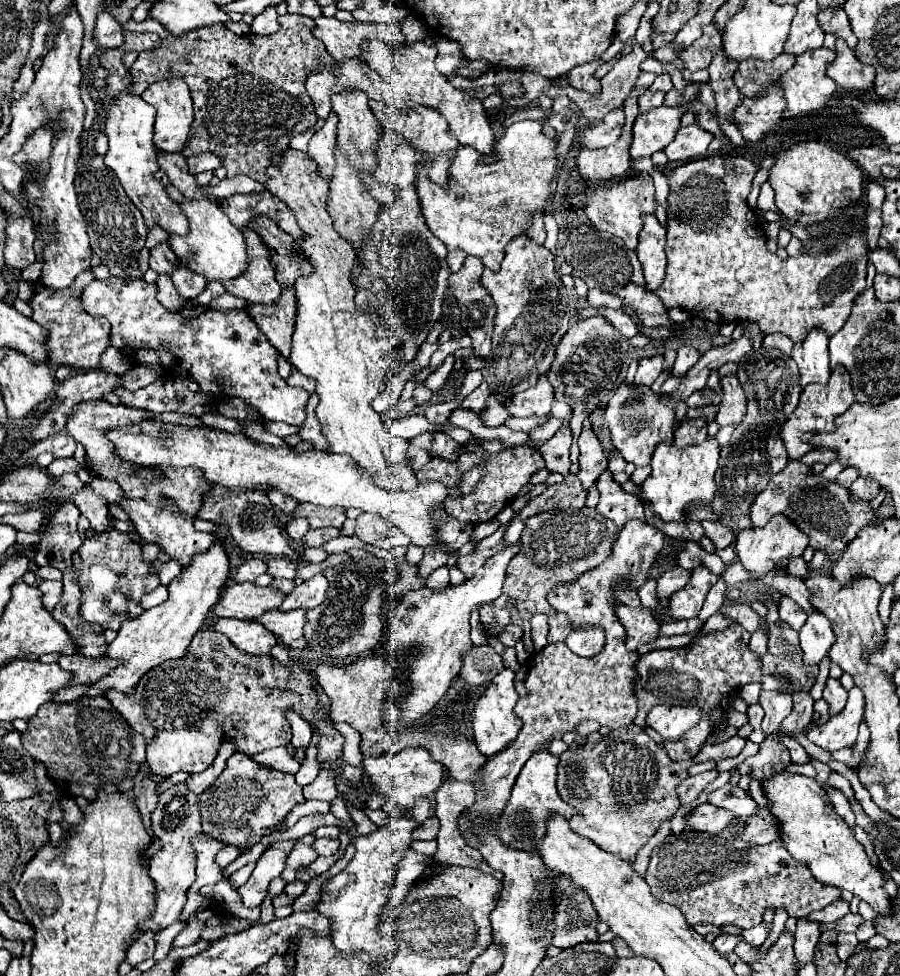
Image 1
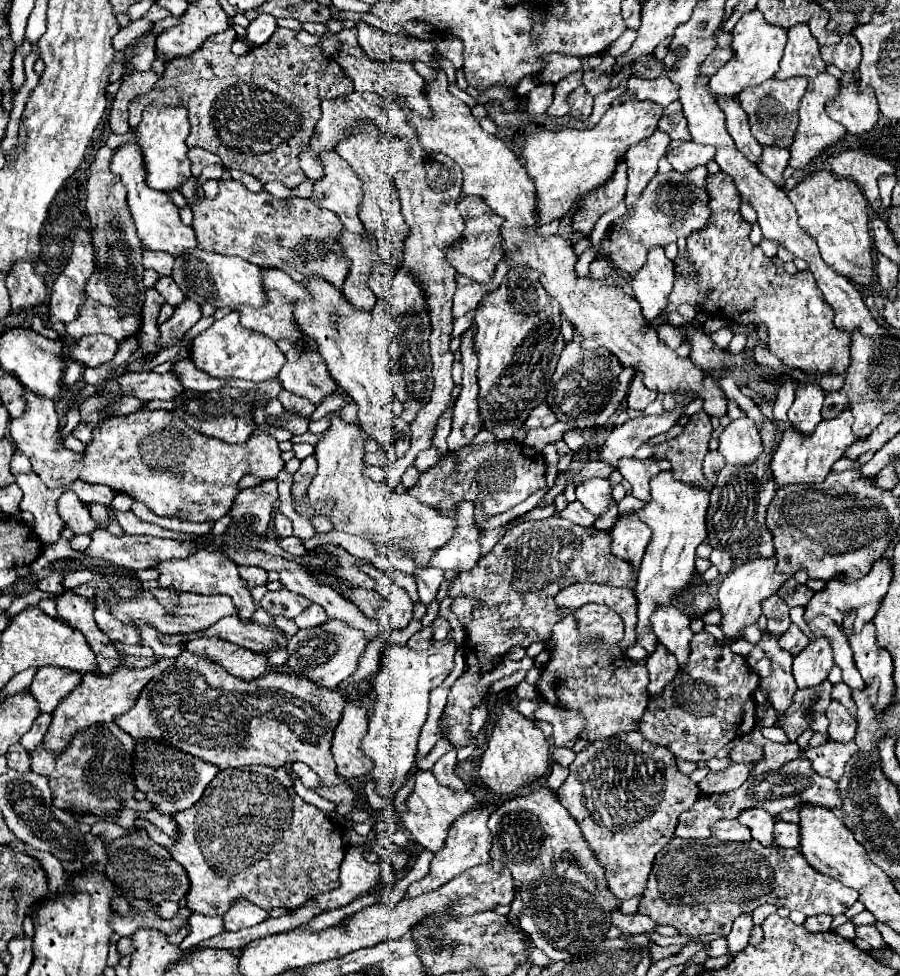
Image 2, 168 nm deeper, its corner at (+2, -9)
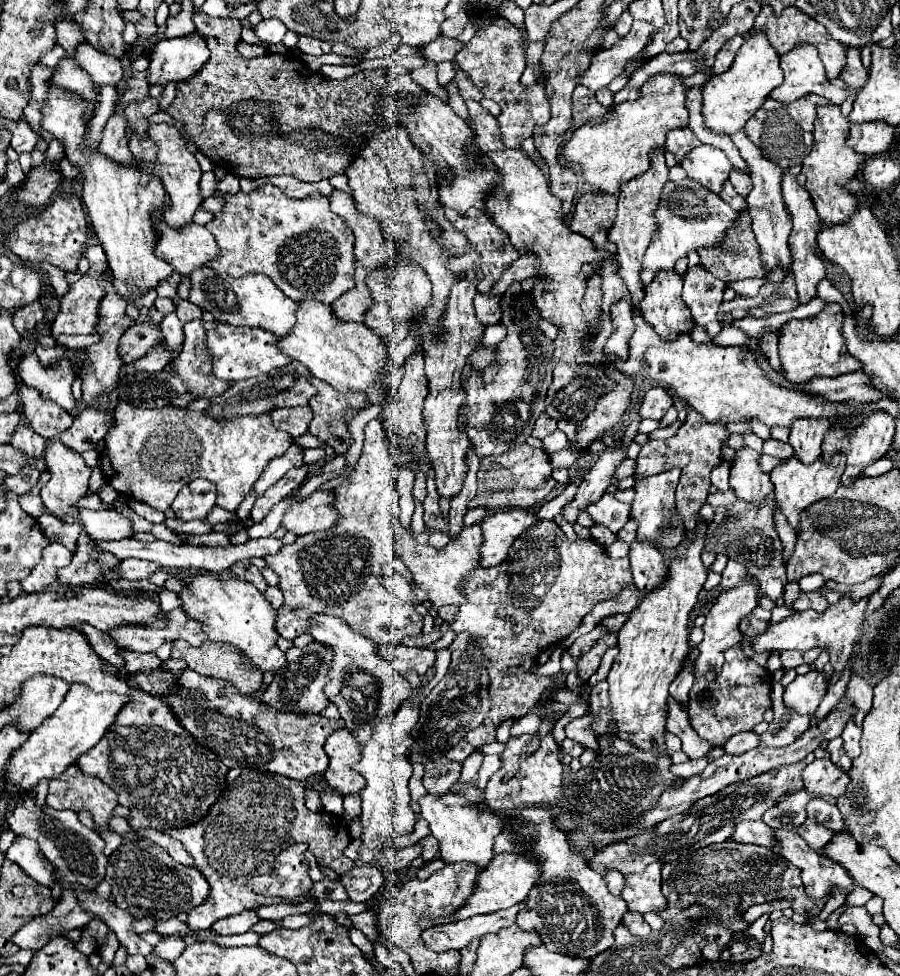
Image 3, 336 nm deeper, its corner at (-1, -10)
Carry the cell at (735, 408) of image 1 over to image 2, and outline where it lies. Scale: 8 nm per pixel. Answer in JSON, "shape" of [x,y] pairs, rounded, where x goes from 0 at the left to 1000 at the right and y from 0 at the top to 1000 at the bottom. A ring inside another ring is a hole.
{"shape":[[[831,426],[813,430],[800,445],[800,465],[809,475],[831,477],[847,463],[844,445],[838,436],[838,430]]]}

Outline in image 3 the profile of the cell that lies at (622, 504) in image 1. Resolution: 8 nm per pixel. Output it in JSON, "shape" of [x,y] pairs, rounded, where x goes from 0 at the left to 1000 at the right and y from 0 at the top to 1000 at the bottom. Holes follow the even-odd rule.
{"shape":[[[706,552],[699,565],[699,573],[703,595],[714,608],[723,608],[728,601],[739,597],[739,591],[734,591],[734,583],[741,583],[739,571],[734,571],[732,565],[723,560],[723,556],[708,556]]]}

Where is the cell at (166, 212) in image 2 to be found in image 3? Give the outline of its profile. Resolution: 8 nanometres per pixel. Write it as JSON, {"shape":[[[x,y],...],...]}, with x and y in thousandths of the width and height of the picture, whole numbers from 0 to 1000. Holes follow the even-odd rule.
{"shape":[[[177,222],[172,224],[172,235],[179,239],[172,259],[201,282],[212,282],[217,276],[232,272],[243,261],[237,241],[223,231],[210,228],[203,237],[194,237]]]}

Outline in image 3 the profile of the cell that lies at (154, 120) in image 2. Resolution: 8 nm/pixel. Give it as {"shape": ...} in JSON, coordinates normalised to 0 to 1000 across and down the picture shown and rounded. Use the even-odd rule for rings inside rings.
{"shape":[[[170,128],[166,134],[166,140],[174,147],[177,157],[174,157],[174,167],[163,167],[163,165],[154,165],[154,173],[159,183],[163,185],[168,179],[174,179],[181,185],[181,192],[186,196],[186,202],[190,204],[190,212],[188,216],[183,216],[181,224],[188,233],[192,235],[203,235],[206,231],[210,231],[214,226],[217,216],[221,214],[221,210],[226,208],[223,196],[221,196],[221,185],[223,185],[223,171],[219,167],[219,163],[214,161],[214,157],[208,155],[203,140],[199,138],[199,132],[192,128]]]}

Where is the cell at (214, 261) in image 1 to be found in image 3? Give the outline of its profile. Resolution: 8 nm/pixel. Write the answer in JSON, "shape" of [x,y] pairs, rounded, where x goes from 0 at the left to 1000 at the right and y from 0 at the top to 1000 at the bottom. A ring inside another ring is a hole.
{"shape":[[[226,274],[217,278],[212,290],[214,296],[210,308],[237,321],[239,329],[243,331],[257,331],[261,335],[288,335],[310,345],[317,345],[328,333],[330,310],[319,306],[310,298],[310,294],[306,294],[306,290],[297,286],[297,282],[274,282],[270,286],[257,286],[252,282],[243,284],[237,274]]]}

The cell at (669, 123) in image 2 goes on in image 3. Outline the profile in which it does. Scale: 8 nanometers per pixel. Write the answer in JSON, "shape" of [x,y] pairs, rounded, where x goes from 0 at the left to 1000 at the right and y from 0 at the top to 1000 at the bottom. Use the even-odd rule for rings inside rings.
{"shape":[[[754,132],[754,134],[743,134],[741,136],[741,147],[739,153],[746,155],[752,163],[752,167],[757,167],[757,163],[772,151],[777,151],[779,144],[772,140],[772,136],[768,132]]]}

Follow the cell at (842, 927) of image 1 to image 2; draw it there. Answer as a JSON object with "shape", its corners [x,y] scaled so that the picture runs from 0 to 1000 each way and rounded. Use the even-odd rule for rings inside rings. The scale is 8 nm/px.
{"shape":[[[951,949],[951,959],[958,961],[958,963],[962,963],[969,969],[969,973],[982,969],[982,963],[980,963],[978,955],[971,949]]]}

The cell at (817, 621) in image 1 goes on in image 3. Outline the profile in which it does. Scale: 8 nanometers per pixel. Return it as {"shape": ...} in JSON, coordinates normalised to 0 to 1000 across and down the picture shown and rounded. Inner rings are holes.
{"shape":[[[899,688],[897,692],[886,694],[872,704],[870,710],[870,720],[872,724],[886,728],[888,733],[903,735],[914,712],[919,710],[917,706],[917,692],[908,688]]]}

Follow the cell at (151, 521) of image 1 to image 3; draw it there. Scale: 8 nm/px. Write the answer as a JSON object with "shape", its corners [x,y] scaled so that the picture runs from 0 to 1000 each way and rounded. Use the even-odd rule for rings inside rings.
{"shape":[[[254,585],[248,587],[219,587],[206,593],[208,603],[199,610],[208,630],[226,640],[226,647],[234,657],[257,661],[266,665],[279,683],[288,688],[308,688],[317,679],[317,669],[306,667],[308,649],[308,624],[283,603],[279,597],[268,597],[259,593]]]}

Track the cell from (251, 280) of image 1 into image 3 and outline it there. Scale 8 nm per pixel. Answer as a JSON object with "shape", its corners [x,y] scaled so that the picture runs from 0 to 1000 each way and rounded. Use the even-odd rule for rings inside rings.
{"shape":[[[341,308],[330,313],[330,331],[323,337],[323,343],[310,347],[312,360],[337,372],[348,386],[363,390],[377,403],[403,401],[414,415],[430,415],[434,411],[432,390],[423,384],[423,378],[432,370],[430,353],[406,333],[377,331],[372,323],[368,323],[366,313]]]}

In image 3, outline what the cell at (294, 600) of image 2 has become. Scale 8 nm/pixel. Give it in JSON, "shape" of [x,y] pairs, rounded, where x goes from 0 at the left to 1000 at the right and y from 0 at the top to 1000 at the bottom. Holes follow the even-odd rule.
{"shape":[[[417,429],[410,431],[406,438],[406,454],[403,454],[403,462],[397,474],[397,481],[388,487],[388,491],[377,497],[374,501],[366,501],[370,505],[370,519],[377,526],[377,534],[370,542],[361,544],[361,546],[348,546],[348,548],[337,548],[330,550],[330,554],[326,558],[314,560],[310,567],[306,569],[297,569],[294,577],[297,581],[301,581],[308,589],[310,589],[310,603],[317,612],[314,622],[310,624],[310,651],[326,657],[328,653],[343,649],[346,644],[346,632],[352,628],[361,628],[361,630],[370,630],[381,634],[392,647],[406,651],[408,655],[417,657],[419,661],[430,661],[430,659],[446,659],[448,653],[454,651],[463,651],[470,642],[470,630],[461,628],[459,624],[450,622],[428,599],[426,599],[426,579],[430,577],[430,567],[426,565],[426,556],[419,548],[419,544],[414,542],[414,534],[412,528],[419,522],[421,509],[426,507],[426,503],[437,497],[439,489],[441,489],[441,478],[428,458],[428,435],[426,429]]]}

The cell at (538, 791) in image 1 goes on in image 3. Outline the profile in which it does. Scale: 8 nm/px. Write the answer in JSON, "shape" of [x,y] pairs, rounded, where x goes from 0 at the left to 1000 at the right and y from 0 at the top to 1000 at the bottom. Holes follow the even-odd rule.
{"shape":[[[601,827],[563,831],[559,853],[550,858],[550,874],[577,872],[603,882],[603,897],[586,919],[586,933],[574,938],[574,948],[597,952],[610,974],[628,978],[661,981],[683,966],[681,954],[697,935],[697,925],[677,915],[672,901],[654,890],[650,878],[639,876],[626,853],[614,849],[614,835]]]}

